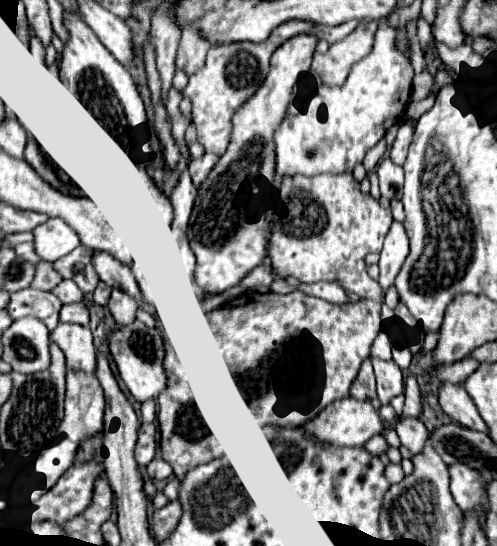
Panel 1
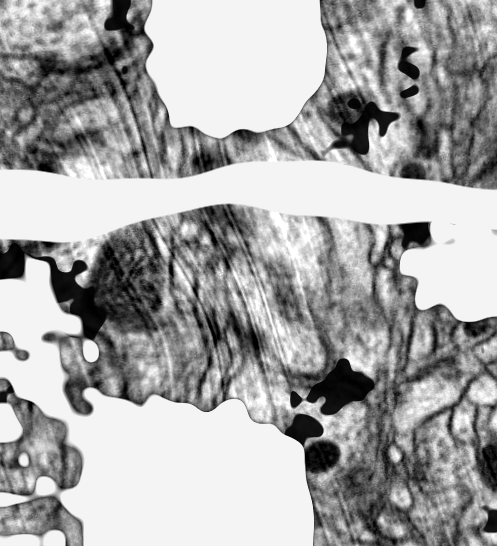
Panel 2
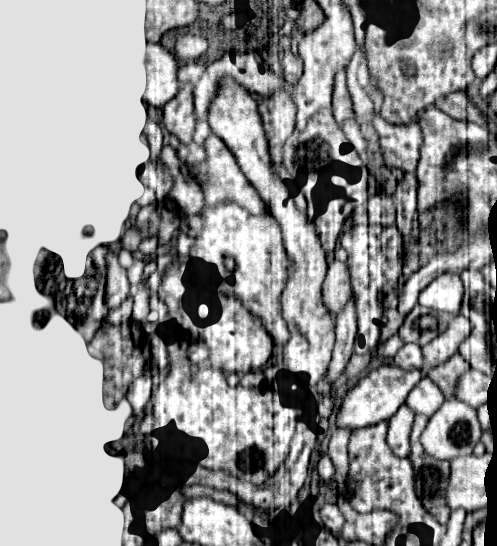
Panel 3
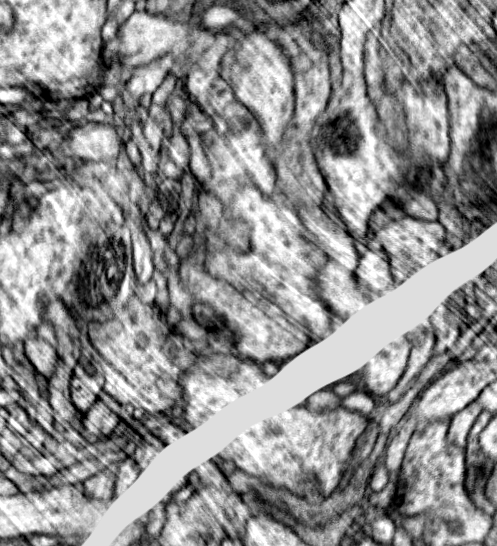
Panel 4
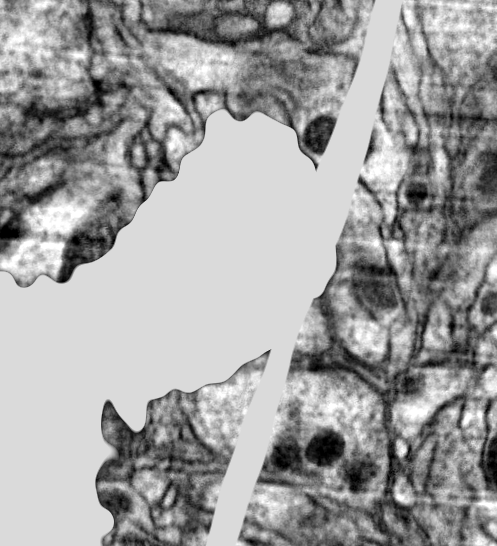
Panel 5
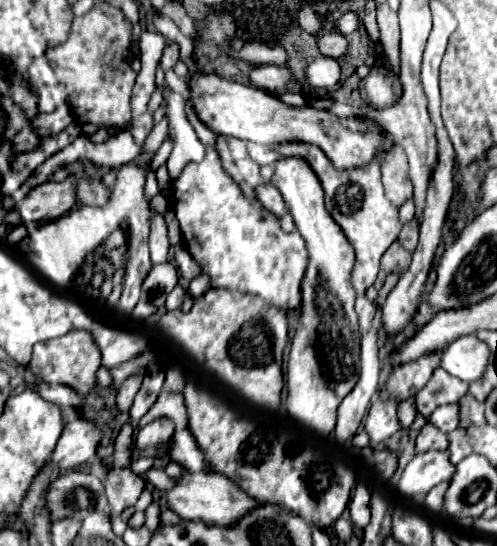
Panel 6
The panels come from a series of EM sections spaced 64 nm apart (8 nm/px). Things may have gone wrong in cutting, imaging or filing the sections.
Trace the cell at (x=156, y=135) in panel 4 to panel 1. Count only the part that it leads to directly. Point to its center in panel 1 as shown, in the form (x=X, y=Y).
(x=402, y=140)

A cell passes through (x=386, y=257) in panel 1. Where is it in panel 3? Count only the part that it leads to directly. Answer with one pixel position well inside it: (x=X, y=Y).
(x=118, y=282)

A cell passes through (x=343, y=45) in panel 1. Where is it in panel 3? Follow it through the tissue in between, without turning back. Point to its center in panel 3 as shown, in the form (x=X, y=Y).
(x=178, y=114)

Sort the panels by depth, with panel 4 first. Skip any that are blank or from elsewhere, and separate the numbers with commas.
4, 3, 2, 5, 6, 1

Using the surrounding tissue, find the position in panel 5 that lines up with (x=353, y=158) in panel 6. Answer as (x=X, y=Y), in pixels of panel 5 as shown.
(x=320, y=95)

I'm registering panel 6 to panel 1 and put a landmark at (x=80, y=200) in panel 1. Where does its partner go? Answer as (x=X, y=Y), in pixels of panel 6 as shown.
(x=445, y=317)

